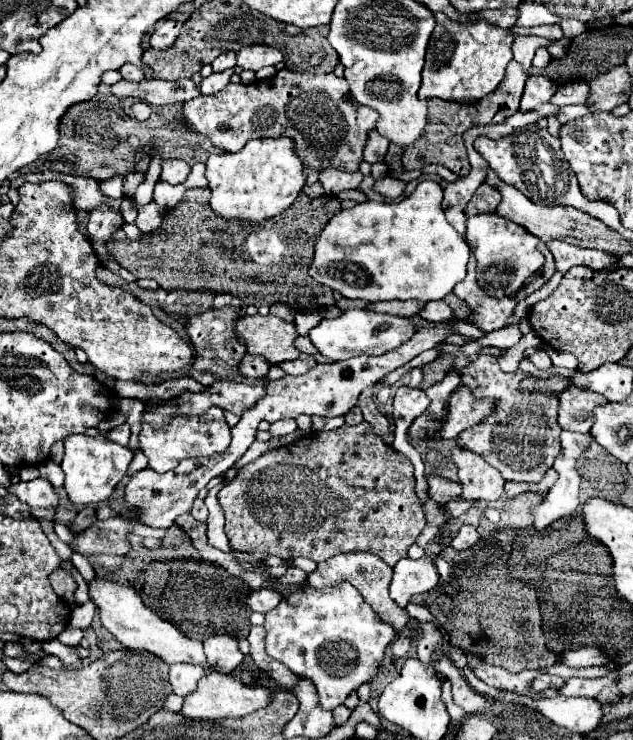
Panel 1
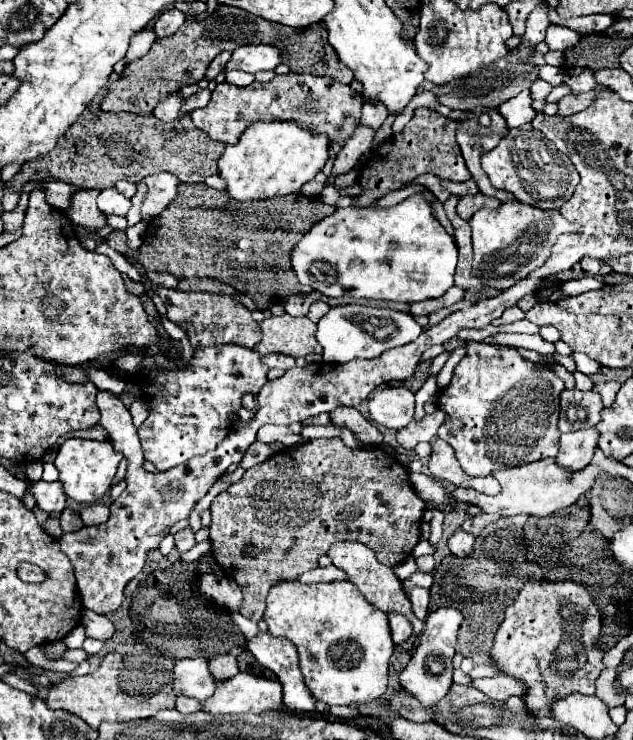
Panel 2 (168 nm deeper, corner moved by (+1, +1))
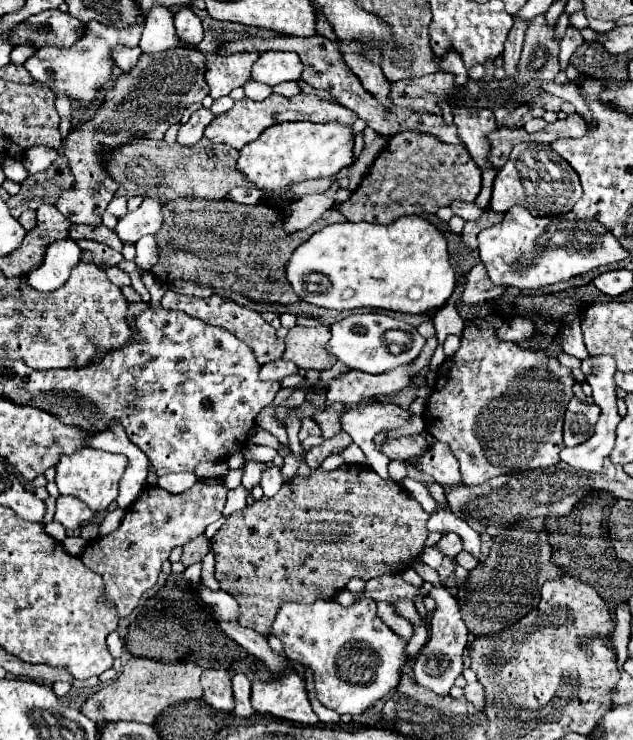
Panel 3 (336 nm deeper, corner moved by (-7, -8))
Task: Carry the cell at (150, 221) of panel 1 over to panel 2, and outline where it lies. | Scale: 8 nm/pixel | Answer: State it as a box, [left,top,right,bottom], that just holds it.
[126,222,146,252]

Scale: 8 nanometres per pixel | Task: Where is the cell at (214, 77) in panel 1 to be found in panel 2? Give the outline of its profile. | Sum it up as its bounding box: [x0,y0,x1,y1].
[180,88,210,118]

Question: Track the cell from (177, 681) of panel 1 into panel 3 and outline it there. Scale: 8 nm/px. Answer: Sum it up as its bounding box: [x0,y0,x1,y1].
[202,669,234,711]

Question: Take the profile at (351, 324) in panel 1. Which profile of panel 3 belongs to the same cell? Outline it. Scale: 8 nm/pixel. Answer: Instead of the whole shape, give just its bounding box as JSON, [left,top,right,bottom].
[326,313,424,373]

